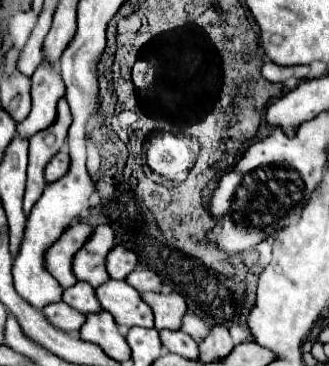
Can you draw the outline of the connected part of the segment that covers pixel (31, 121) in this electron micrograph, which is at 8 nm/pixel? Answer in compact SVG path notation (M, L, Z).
M46 60L32 74L32 112L18 124L16 132L24 138L48 128L56 118L56 102L64 96L64 82L60 70Z

